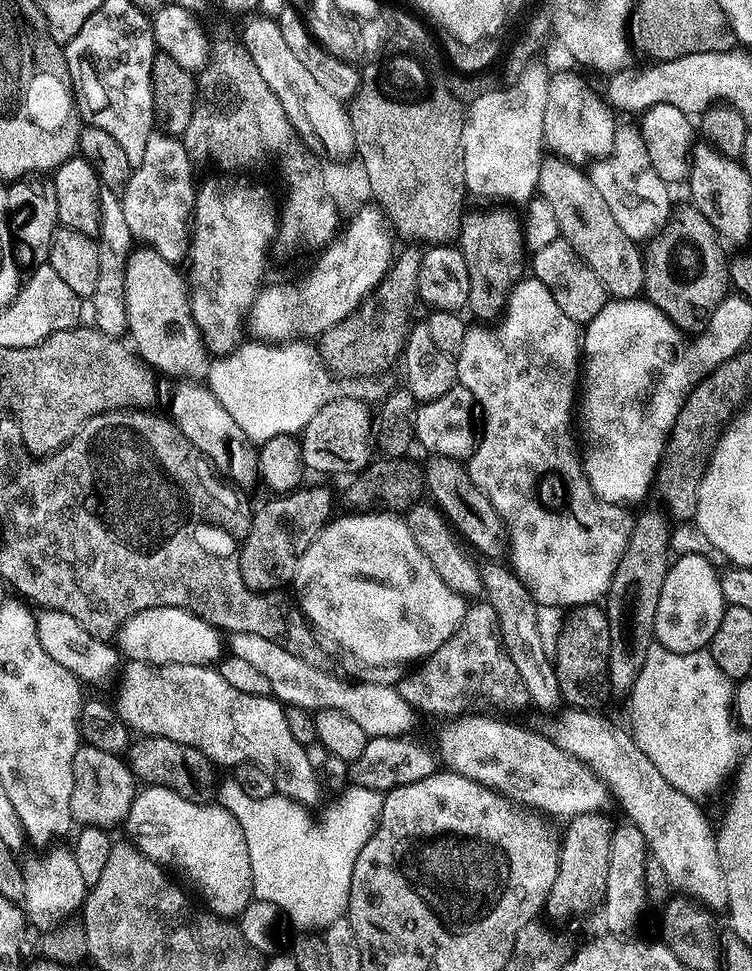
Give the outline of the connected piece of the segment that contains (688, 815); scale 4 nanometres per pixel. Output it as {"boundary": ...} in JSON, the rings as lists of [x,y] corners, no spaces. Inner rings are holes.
{"boundary":[[[565,711],[564,721],[560,724],[560,729],[554,733],[554,739],[560,745],[563,752],[569,752],[574,758],[578,758],[582,763],[591,768],[597,776],[607,785],[611,795],[624,807],[624,812],[629,821],[636,825],[648,843],[648,850],[653,861],[660,863],[660,868],[664,871],[664,876],[673,884],[677,893],[683,894],[701,904],[709,910],[727,909],[728,895],[726,894],[726,878],[718,858],[716,849],[716,837],[708,829],[708,820],[700,813],[700,808],[695,799],[682,790],[670,786],[662,774],[658,774],[658,766],[642,754],[642,750],[636,745],[629,731],[619,728],[616,724],[611,724],[599,711]]]}

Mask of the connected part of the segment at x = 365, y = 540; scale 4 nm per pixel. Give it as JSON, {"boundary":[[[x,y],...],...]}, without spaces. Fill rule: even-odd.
{"boundary":[[[390,512],[347,515],[337,515],[329,520],[300,555],[292,584],[304,619],[321,637],[329,636],[338,647],[344,648],[340,650],[359,660],[361,665],[384,668],[387,664],[423,661],[458,630],[466,611],[465,597],[450,590],[450,586],[438,578],[438,570],[430,566],[430,558],[418,550],[418,542],[414,542],[414,534],[410,534],[407,519]],[[376,608],[388,613],[379,616]]]}

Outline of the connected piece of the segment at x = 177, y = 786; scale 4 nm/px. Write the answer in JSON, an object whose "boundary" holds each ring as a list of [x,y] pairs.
{"boundary":[[[146,736],[131,745],[126,760],[137,781],[157,788],[169,788],[195,804],[203,804],[213,799],[218,788],[216,780],[217,765],[202,750],[174,742],[165,736]]]}

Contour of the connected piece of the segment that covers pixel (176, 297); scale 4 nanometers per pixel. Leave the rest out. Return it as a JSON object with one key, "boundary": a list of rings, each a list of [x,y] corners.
{"boundary":[[[136,246],[128,253],[124,266],[127,335],[132,336],[136,352],[152,368],[184,382],[200,382],[207,377],[209,353],[200,337],[188,306],[188,286],[181,269],[166,262],[158,250]]]}

